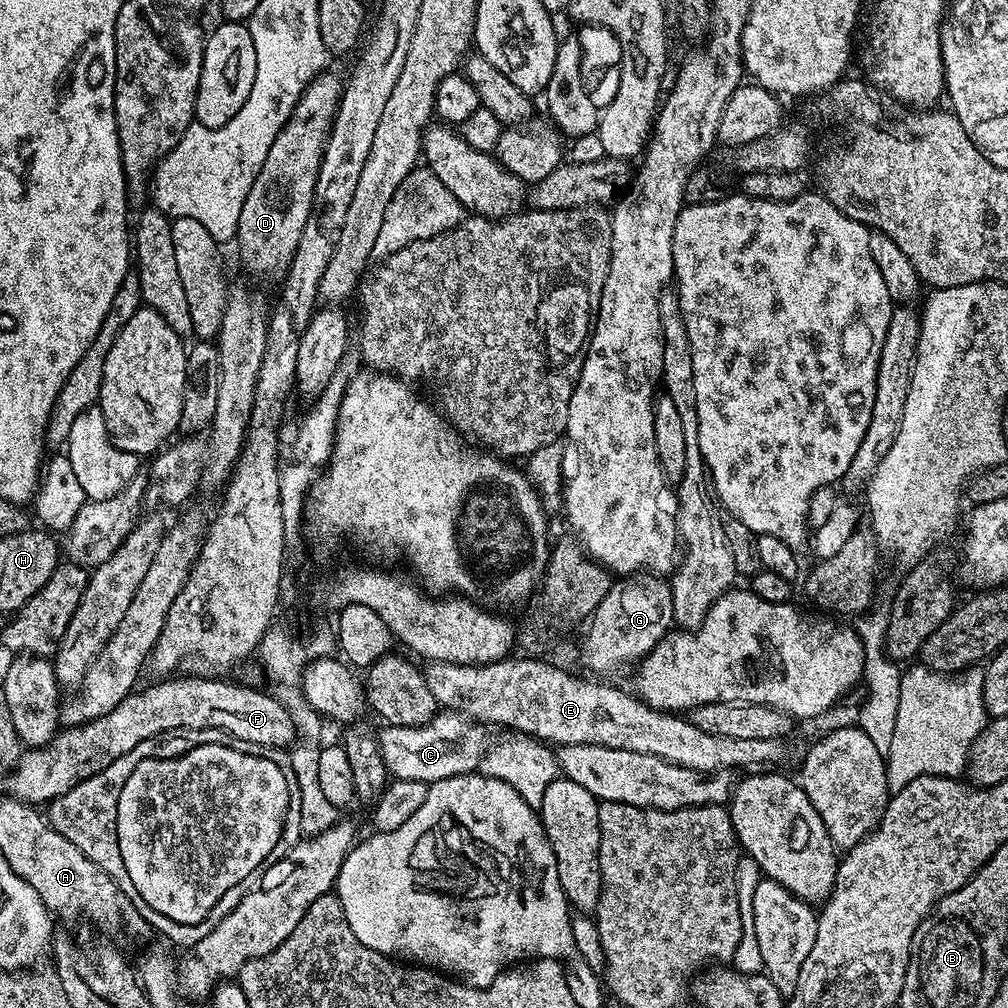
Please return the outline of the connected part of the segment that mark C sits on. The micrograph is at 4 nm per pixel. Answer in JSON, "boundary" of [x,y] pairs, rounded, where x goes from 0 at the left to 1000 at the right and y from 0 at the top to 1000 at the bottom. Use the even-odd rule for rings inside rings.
{"boundary":[[[443,704],[434,705],[427,716],[415,720],[385,718],[375,726],[379,756],[385,761],[386,771],[424,779],[438,772],[462,770],[473,765],[480,753],[482,737],[479,725],[481,723],[473,715]]]}

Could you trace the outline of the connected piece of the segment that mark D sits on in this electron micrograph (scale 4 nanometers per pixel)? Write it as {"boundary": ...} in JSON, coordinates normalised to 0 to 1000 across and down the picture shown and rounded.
{"boundary":[[[329,70],[318,71],[304,85],[288,117],[280,125],[276,137],[272,137],[268,153],[264,153],[264,161],[260,161],[260,169],[256,169],[252,185],[248,185],[248,192],[244,192],[244,200],[240,200],[240,212],[236,212],[233,241],[238,242],[239,260],[254,274],[281,275],[286,269],[286,263],[290,261],[292,248],[296,248],[296,236],[300,236],[304,228],[304,220],[310,207],[310,193],[313,190],[315,169],[321,156],[321,143],[325,140],[325,132],[329,130],[333,107],[337,104],[337,95],[341,91],[339,75]]]}

